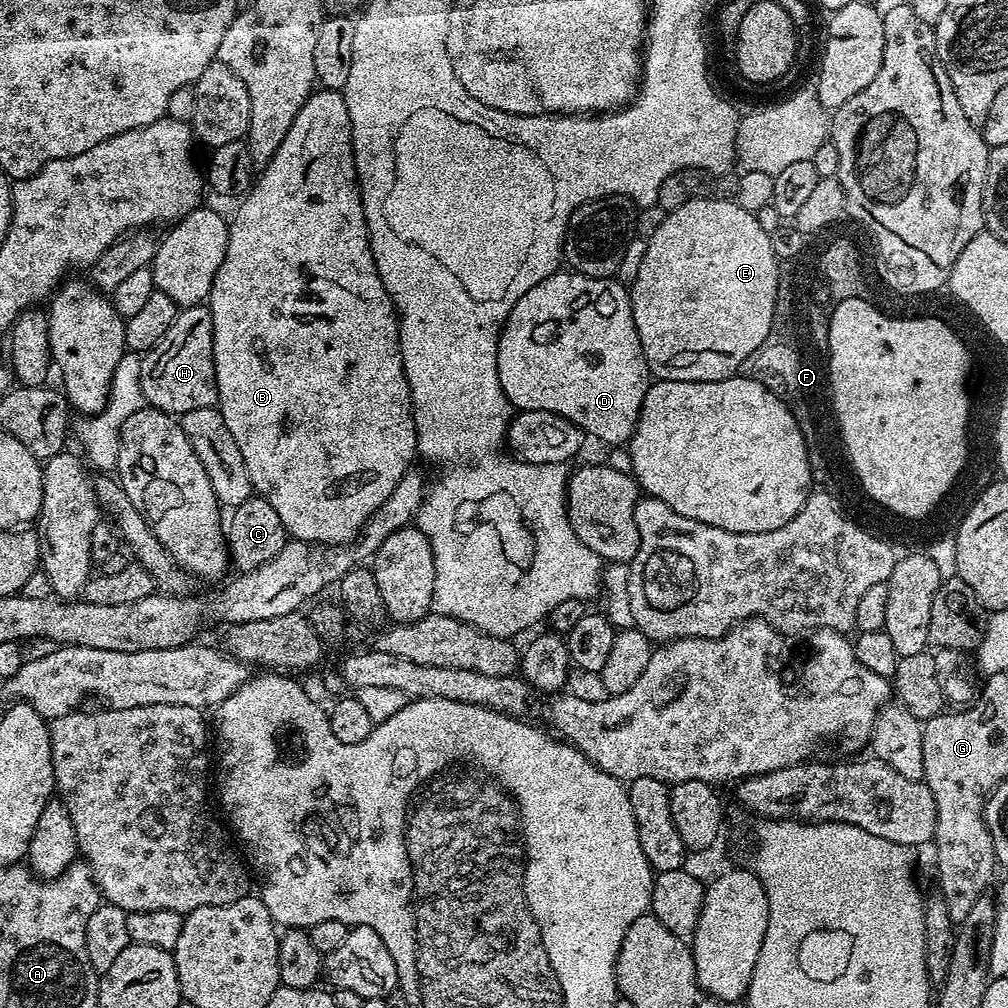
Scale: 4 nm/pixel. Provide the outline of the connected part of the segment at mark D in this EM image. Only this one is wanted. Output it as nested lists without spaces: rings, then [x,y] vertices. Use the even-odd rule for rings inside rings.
[[[558,270],[552,276],[540,280],[510,310],[508,321],[500,330],[498,341],[498,378],[502,382],[504,399],[513,409],[521,412],[530,410],[550,410],[556,414],[562,414],[570,422],[574,422],[589,437],[601,440],[604,444],[616,444],[612,446],[624,446],[632,438],[632,431],[636,428],[636,419],[640,413],[642,402],[646,398],[646,390],[650,383],[648,363],[642,354],[642,342],[638,338],[638,330],[634,326],[634,314],[632,313],[632,297],[625,285],[612,278],[603,276],[584,276],[581,272],[571,270]]]

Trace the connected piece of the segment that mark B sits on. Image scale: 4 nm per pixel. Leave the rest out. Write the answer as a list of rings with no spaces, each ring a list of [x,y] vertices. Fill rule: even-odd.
[[[336,90],[313,91],[312,95],[308,97],[308,100],[302,106],[302,110],[298,110],[298,118],[294,118],[293,124],[290,125],[290,132],[286,134],[286,138],[282,138],[282,146],[278,146],[274,158],[270,158],[270,162],[263,165],[261,172],[264,173],[261,176],[259,173],[255,177],[252,187],[244,193],[242,199],[237,203],[241,203],[236,208],[236,212],[240,216],[231,217],[228,225],[226,254],[222,260],[222,266],[218,266],[218,274],[214,274],[212,292],[206,301],[207,311],[212,318],[212,345],[214,346],[218,407],[222,418],[226,422],[226,427],[230,430],[230,434],[234,434],[234,442],[238,442],[238,450],[242,450],[242,458],[246,462],[246,470],[250,470],[253,489],[259,495],[263,496],[264,499],[268,500],[270,506],[274,506],[274,510],[278,510],[278,518],[282,518],[282,526],[288,532],[289,537],[293,540],[305,540],[308,544],[322,544],[325,546],[330,544],[349,545],[359,536],[360,529],[364,527],[365,522],[368,521],[370,516],[378,510],[378,506],[382,506],[382,502],[386,502],[386,498],[390,498],[394,486],[398,486],[400,479],[413,467],[412,459],[417,459],[418,453],[416,450],[416,423],[412,417],[412,391],[408,389],[408,379],[404,373],[404,363],[402,362],[402,354],[400,353],[398,313],[396,307],[392,304],[391,298],[388,297],[387,290],[382,286],[382,278],[378,274],[378,266],[376,265],[376,259],[370,246],[364,204],[360,200],[360,185],[356,182],[356,159],[352,153],[350,114],[348,113],[348,107],[343,95]]]

